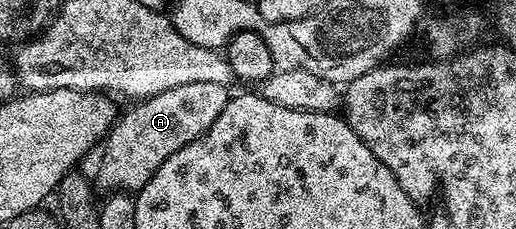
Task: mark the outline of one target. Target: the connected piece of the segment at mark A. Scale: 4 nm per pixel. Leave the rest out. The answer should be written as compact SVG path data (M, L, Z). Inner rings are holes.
M180 84L176 88L168 88L164 92L160 92L151 98L143 98L134 106L130 111L123 113L121 117L115 121L114 125L110 128L110 133L104 139L104 145L101 147L102 159L98 162L98 182L96 178L96 186L99 191L106 190L105 192L137 192L144 188L144 184L148 184L148 180L152 180L152 176L156 172L156 168L160 168L160 164L164 164L164 160L168 160L168 156L172 156L172 152L180 152L180 148L184 148L184 144L192 144L192 140L196 140L208 128L212 126L216 120L216 116L220 116L220 112L224 112L224 108L230 102L232 97L231 91L227 87L220 84Z

